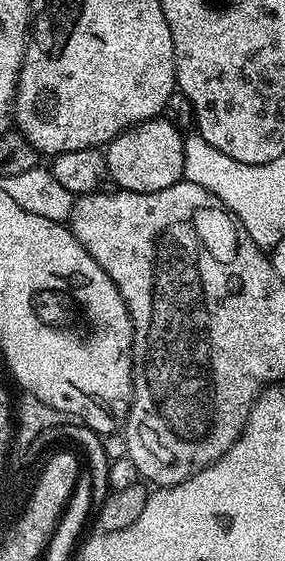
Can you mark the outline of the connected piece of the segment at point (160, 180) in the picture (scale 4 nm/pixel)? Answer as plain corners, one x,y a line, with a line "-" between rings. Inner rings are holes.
164,117
136,123
119,133
104,148
105,169
112,186
135,193
159,193
167,185
175,185
183,179
183,149
185,135
182,128
171,125

